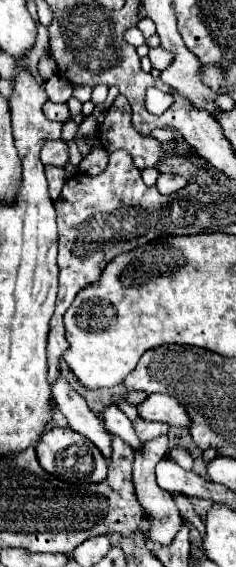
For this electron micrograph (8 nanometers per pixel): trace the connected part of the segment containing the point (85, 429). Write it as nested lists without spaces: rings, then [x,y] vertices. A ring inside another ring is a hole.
[[[63,372],[57,376],[57,380],[51,384],[51,392],[55,398],[57,408],[61,410],[61,414],[69,420],[69,426],[83,434],[85,438],[89,438],[105,458],[111,456],[111,440],[109,434],[103,428],[103,422],[99,416],[95,416],[87,404],[85,398],[81,394],[77,394],[69,380],[63,376]]]

